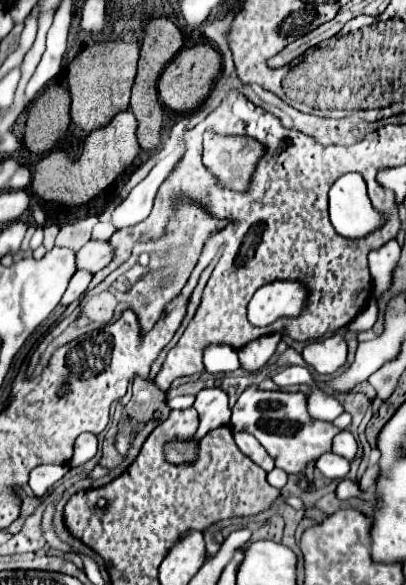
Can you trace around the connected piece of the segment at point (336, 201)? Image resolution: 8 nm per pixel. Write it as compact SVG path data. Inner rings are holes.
M345 173L331 185L329 217L335 231L347 239L367 237L387 223L387 215L373 209L359 173Z

